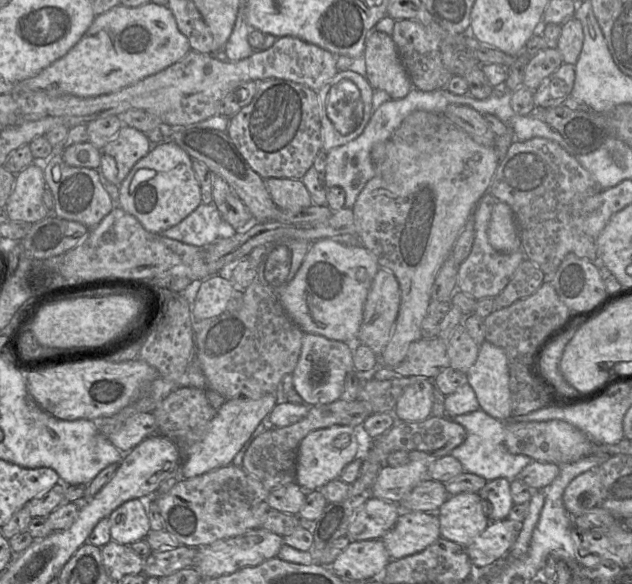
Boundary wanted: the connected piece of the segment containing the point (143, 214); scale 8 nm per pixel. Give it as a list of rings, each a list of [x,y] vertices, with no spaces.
[[[173,141],[151,142],[152,144],[154,148],[134,165],[119,185],[118,206],[133,215],[147,231],[162,233],[192,213],[202,203],[202,198],[200,185],[192,167],[193,159]]]

